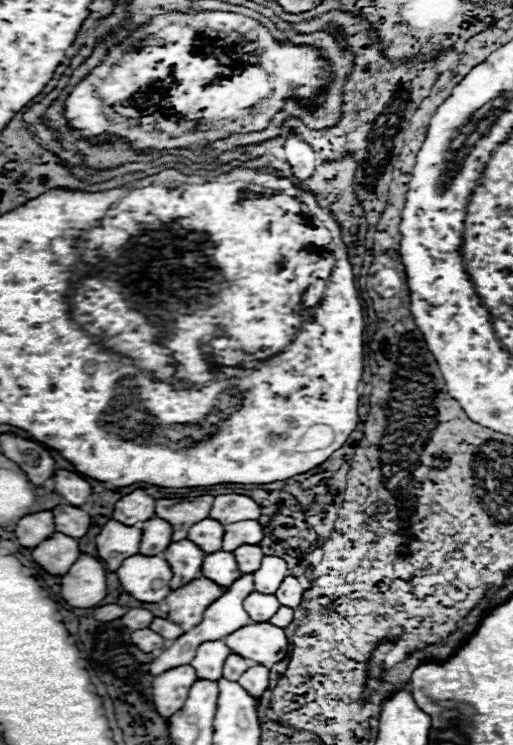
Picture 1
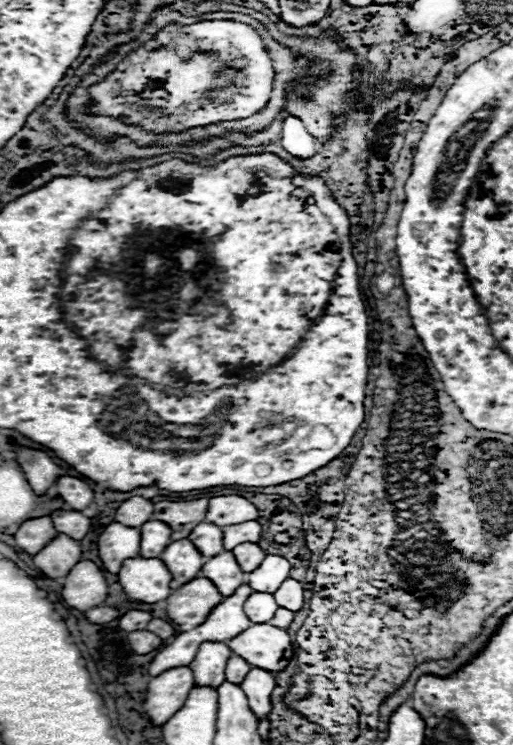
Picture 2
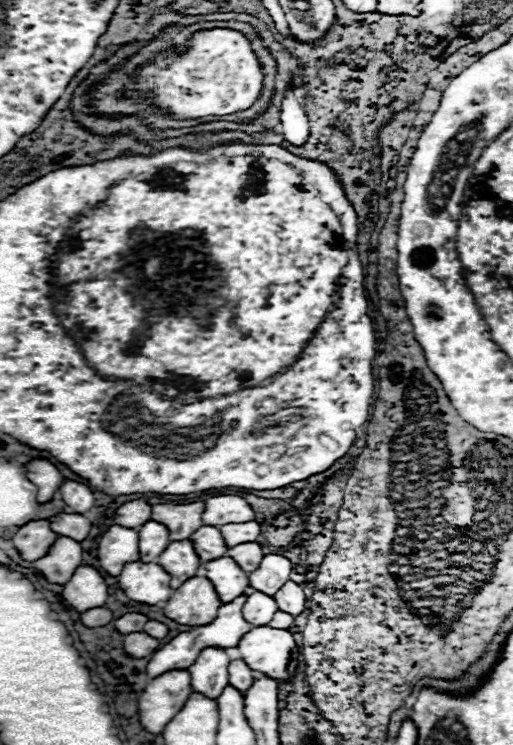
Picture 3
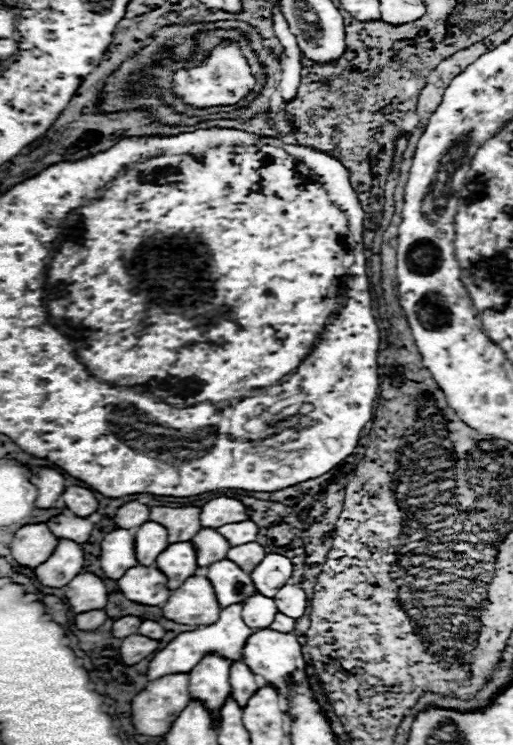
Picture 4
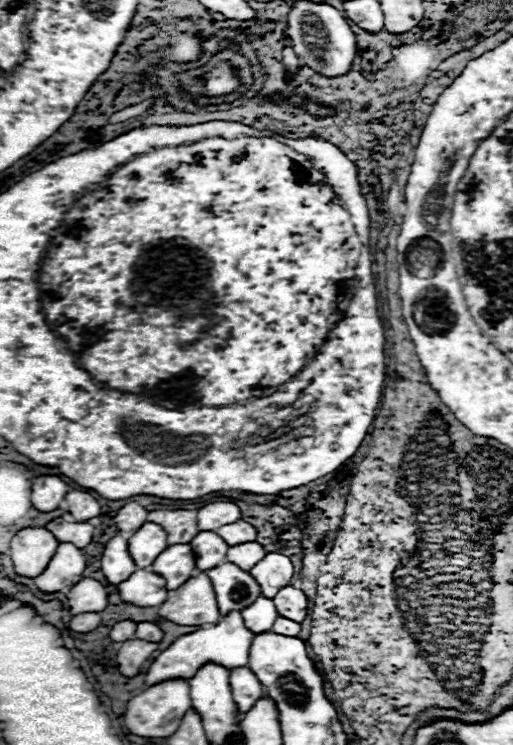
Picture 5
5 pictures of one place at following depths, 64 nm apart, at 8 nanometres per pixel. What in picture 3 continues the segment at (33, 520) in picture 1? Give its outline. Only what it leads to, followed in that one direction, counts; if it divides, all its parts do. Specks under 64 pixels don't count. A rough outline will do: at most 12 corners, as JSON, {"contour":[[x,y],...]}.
{"contour":[[48,520],[22,526],[12,542],[22,560],[46,556],[58,534]]}

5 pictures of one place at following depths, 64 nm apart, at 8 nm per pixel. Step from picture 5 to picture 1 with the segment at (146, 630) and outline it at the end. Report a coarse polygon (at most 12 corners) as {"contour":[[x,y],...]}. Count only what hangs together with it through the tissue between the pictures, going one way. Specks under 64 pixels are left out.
{"contour":[[154,618],[150,630],[166,640],[176,640],[184,632],[178,624]]}

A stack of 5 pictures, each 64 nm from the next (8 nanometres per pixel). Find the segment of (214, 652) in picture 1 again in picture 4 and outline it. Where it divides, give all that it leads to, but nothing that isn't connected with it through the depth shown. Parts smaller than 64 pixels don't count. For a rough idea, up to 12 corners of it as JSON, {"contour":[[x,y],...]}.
{"contour":[[208,654],[190,672],[190,698],[216,726],[230,696],[230,662]]}

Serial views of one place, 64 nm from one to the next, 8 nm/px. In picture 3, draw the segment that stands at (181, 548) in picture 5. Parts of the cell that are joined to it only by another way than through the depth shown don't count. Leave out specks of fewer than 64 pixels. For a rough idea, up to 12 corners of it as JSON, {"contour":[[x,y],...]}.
{"contour":[[190,540],[170,542],[156,562],[174,590],[196,576],[200,558]]}

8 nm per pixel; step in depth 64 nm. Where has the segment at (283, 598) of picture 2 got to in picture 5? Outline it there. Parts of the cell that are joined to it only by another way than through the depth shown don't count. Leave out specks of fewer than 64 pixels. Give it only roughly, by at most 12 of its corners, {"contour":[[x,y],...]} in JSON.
{"contour":[[294,586],[282,588],[274,606],[278,616],[302,622],[308,598]]}

